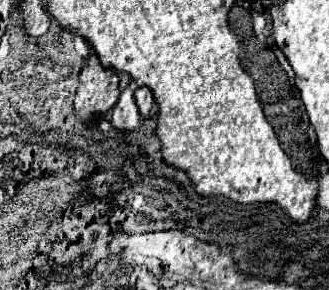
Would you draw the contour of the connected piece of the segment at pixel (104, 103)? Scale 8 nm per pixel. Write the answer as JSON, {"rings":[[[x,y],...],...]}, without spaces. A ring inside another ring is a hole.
{"rings":[[[89,49],[89,57],[79,75],[75,111],[81,121],[89,123],[95,115],[107,113],[119,99],[119,75],[113,67],[103,67]]]}

